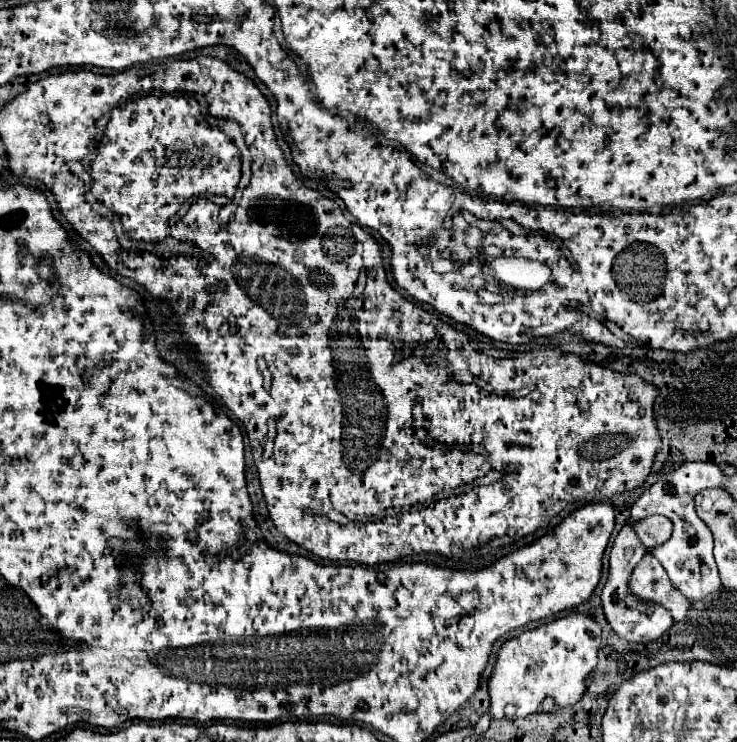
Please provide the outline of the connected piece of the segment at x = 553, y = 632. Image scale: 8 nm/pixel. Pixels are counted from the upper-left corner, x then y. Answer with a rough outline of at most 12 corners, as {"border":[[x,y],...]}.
{"border":[[582,613],[508,639],[490,719],[582,701],[600,625]]}

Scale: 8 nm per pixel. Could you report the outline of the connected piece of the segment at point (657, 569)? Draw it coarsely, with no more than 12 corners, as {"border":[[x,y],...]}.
{"border":[[652,555],[634,568],[630,589],[682,621],[690,601]]}

